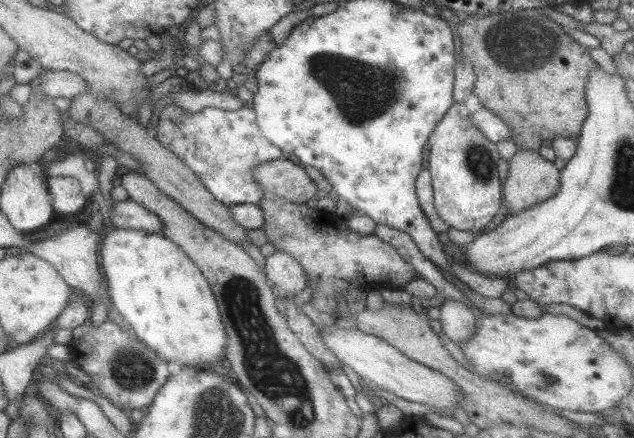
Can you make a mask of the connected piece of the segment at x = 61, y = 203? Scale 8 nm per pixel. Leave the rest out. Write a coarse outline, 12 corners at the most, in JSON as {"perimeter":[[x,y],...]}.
{"perimeter":[[74,177],[47,178],[58,218],[83,210],[87,196]]}

